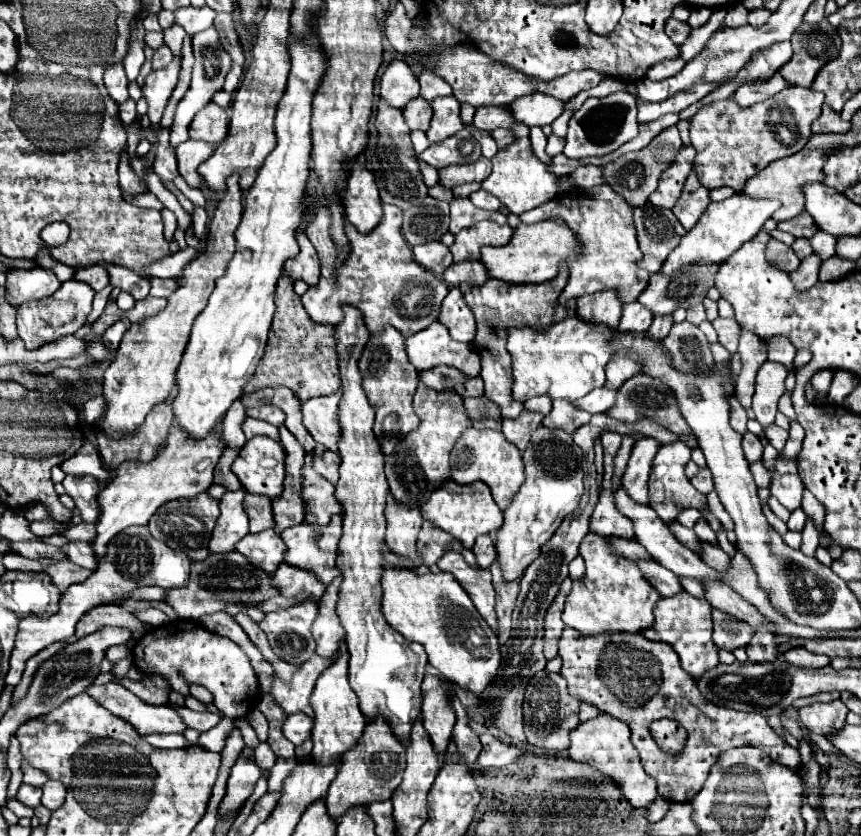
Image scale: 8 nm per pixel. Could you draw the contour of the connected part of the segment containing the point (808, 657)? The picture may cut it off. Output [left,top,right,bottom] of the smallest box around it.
[782,647,828,669]

